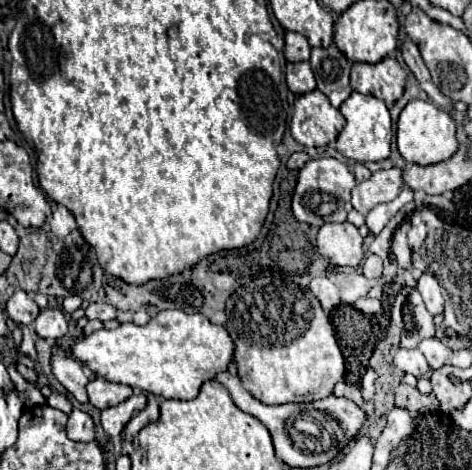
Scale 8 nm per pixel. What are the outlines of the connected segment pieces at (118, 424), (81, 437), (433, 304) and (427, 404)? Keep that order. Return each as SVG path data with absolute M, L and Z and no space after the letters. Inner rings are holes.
M143 393L139 395L131 395L127 401L115 405L115 407L107 407L101 411L101 425L103 429L115 437L115 435L121 435L123 427L129 423L129 419L133 415L137 415L137 411L145 409L147 405L147 397Z
M73 409L67 423L67 435L73 441L95 441L95 421L81 409Z
M431 273L421 275L417 289L419 289L419 293L423 297L423 303L425 303L425 307L431 315L443 313L443 291L441 291L437 279Z
M403 383L395 389L395 403L399 407L407 407L407 409L421 411L421 413L437 409L437 399L433 395L421 395L415 387L409 387Z

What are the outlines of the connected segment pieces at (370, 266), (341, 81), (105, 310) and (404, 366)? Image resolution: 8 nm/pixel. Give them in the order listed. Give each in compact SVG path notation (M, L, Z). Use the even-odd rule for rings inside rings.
M367 255L365 263L363 263L363 275L365 277L381 277L381 269L383 269L383 261L377 255Z
M329 45L311 49L309 63L317 79L317 89L329 97L333 107L339 107L353 91L349 85L349 59L335 45Z
M91 303L91 305L85 309L85 317L87 317L87 319L109 321L109 319L115 319L115 317L117 317L117 311L115 311L115 307L111 307L111 305L107 305L107 303Z
M397 349L393 361L401 371L411 373L415 377L421 377L429 371L429 365L419 349Z

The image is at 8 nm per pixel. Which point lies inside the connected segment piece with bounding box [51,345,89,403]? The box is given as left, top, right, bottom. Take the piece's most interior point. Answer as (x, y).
(69, 372)

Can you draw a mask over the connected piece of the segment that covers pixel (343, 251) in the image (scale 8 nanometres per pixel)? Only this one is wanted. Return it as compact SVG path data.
M325 223L317 233L317 253L339 267L357 267L363 259L363 237L349 223Z

